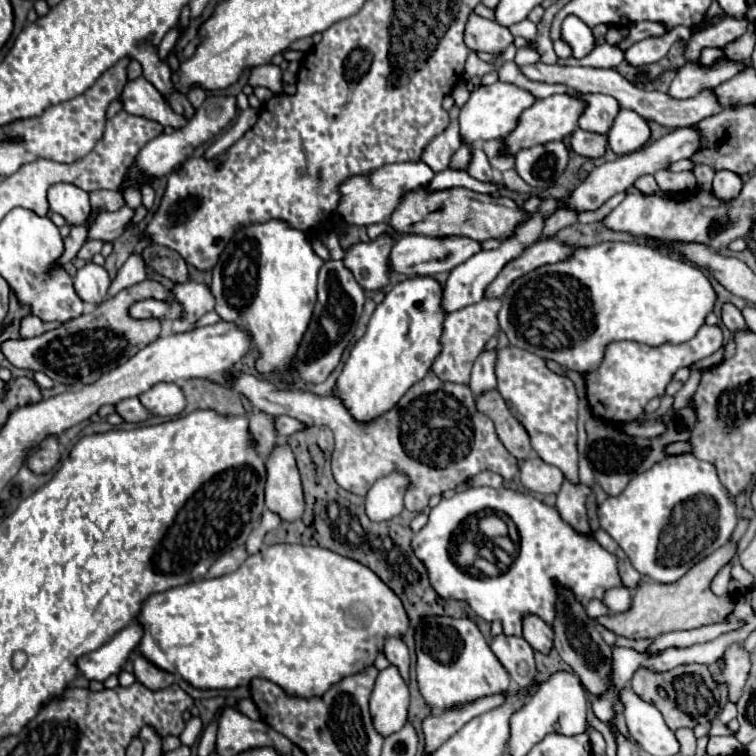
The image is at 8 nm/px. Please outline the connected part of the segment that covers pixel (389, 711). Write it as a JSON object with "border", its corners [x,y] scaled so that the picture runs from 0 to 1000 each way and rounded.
{"border":[[[513,882],[503,888],[497,898],[497,909],[489,922],[489,946],[495,964],[505,972],[513,975],[524,970],[540,951],[540,927],[542,917],[524,888],[524,882]]]}

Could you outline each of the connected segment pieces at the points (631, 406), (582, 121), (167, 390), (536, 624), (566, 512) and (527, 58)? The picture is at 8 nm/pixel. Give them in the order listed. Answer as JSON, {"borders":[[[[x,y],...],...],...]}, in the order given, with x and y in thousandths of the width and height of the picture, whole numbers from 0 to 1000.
{"borders":[[[[929,430],[923,440],[905,454],[876,454],[870,459],[852,456],[844,451],[810,451],[802,456],[802,467],[791,488],[772,493],[775,525],[784,549],[791,549],[802,560],[849,560],[854,552],[854,536],[865,525],[878,525],[881,512],[899,485],[913,485],[915,480],[942,470],[958,454],[955,435],[950,430]]],[[[751,120],[757,128],[772,134],[772,147],[765,157],[767,171],[788,173],[788,176],[804,176],[810,168],[815,152],[820,144],[812,144],[812,128],[807,126],[783,126],[783,123],[767,123],[767,120]]],[[[209,507],[183,528],[198,546],[217,552],[238,549],[246,538],[246,525],[233,507]]],[[[698,813],[698,819],[693,819],[693,845],[701,851],[704,858],[720,866],[725,866],[733,853],[730,832],[717,819],[709,819],[709,813]]],[[[746,634],[743,647],[738,649],[738,663],[735,673],[741,676],[743,687],[754,692],[762,702],[780,705],[778,689],[775,689],[775,657],[780,647],[772,639],[757,639]]],[[[698,60],[696,62],[690,62],[690,65],[685,65],[685,70],[683,70],[683,78],[685,78],[685,83],[688,86],[704,86],[704,83],[709,83],[712,81],[712,67],[706,67],[706,65],[701,65]]]]}

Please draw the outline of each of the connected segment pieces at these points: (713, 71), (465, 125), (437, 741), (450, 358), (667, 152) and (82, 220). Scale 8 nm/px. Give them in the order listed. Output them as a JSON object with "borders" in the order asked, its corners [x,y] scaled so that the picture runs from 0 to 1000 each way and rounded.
{"borders":[[[[960,73],[947,78],[942,86],[929,86],[926,81],[913,81],[897,91],[884,123],[894,131],[921,128],[923,123],[929,123],[934,118],[944,118],[952,110],[968,104],[979,94],[984,94],[984,83],[963,78]]],[[[656,107],[648,115],[632,115],[630,120],[624,120],[622,131],[608,142],[608,152],[606,152],[608,187],[616,192],[624,192],[630,187],[640,187],[640,184],[664,184],[667,179],[672,179],[672,173],[677,173],[688,149],[693,144],[698,144],[706,134],[709,131],[701,123],[696,123],[688,115],[675,112],[675,110]]],[[[659,917],[659,919],[648,919],[648,922],[640,922],[640,925],[632,925],[627,930],[619,930],[619,933],[611,933],[611,935],[601,935],[601,938],[593,938],[593,940],[582,940],[582,943],[574,943],[574,946],[563,948],[561,956],[558,956],[561,975],[563,975],[561,993],[563,996],[577,993],[590,978],[595,978],[603,967],[608,967],[622,951],[661,935],[667,927],[669,927],[669,919]]],[[[638,396],[630,403],[619,403],[619,406],[608,409],[608,411],[601,411],[601,414],[590,417],[587,438],[585,438],[585,446],[582,446],[585,464],[579,467],[579,472],[571,480],[571,491],[582,501],[619,509],[624,480],[635,470],[635,464],[643,456],[643,451],[661,438],[659,419],[656,419],[659,409],[661,409],[661,396]]],[[[894,171],[884,179],[878,179],[876,184],[870,184],[868,189],[860,189],[854,194],[849,194],[847,200],[839,200],[833,205],[825,205],[825,208],[817,208],[815,213],[807,213],[807,216],[799,216],[794,221],[788,221],[754,258],[751,258],[751,266],[759,276],[765,279],[775,279],[775,276],[788,276],[794,274],[802,263],[807,263],[810,258],[815,255],[823,255],[828,253],[833,245],[839,245],[841,237],[847,237],[849,231],[865,231],[868,226],[884,221],[886,216],[892,213],[899,213],[899,210],[907,210],[915,205],[915,200],[921,200],[921,189],[923,189],[923,176],[918,171]]],[[[77,242],[69,245],[63,253],[63,269],[66,279],[82,284],[93,300],[114,298],[119,290],[119,266],[116,255],[103,250],[93,242]]]]}

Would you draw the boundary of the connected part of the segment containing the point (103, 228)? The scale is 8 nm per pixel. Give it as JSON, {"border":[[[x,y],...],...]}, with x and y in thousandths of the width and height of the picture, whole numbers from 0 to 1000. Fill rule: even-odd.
{"border":[[[167,271],[153,282],[130,284],[127,290],[122,290],[122,295],[116,300],[116,319],[124,319],[124,316],[151,319],[153,313],[159,313],[164,308],[164,303],[172,295],[175,284],[177,284],[177,279]]]}

